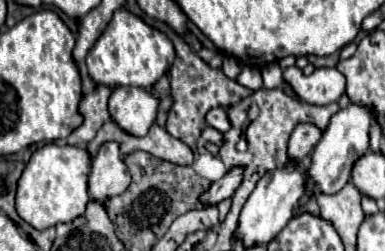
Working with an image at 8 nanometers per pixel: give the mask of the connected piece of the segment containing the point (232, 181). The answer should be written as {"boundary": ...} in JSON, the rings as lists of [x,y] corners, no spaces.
{"boundary":[[[242,168],[230,170],[224,178],[212,182],[210,188],[200,194],[200,198],[198,198],[200,204],[202,204],[202,206],[216,206],[218,202],[230,198],[230,196],[234,194],[234,190],[238,188],[240,180],[242,180]]]}

